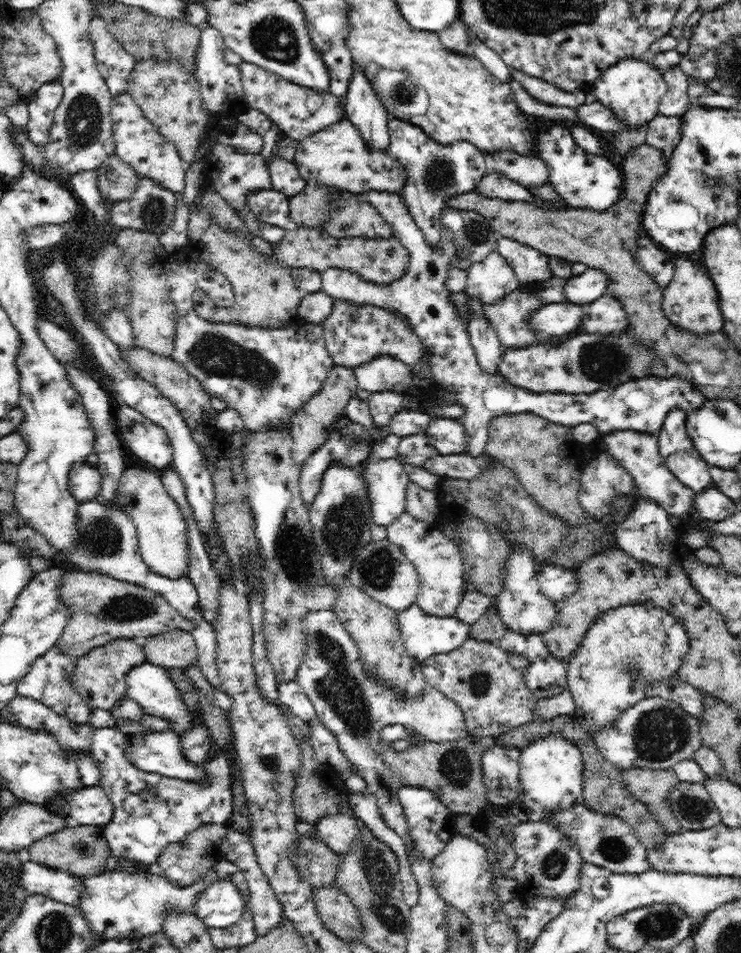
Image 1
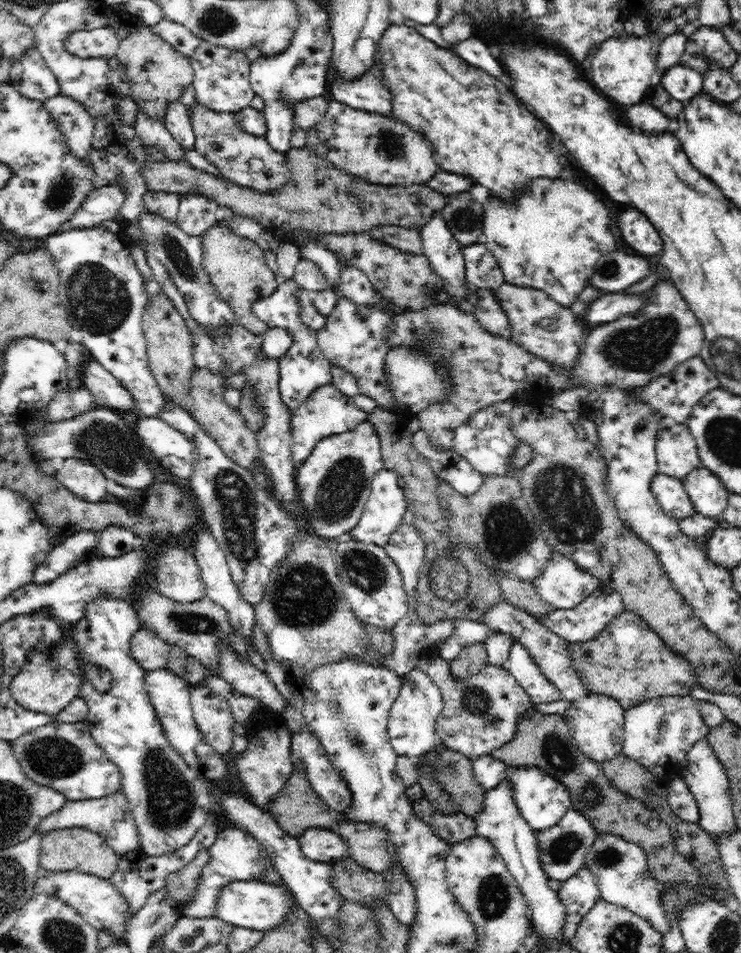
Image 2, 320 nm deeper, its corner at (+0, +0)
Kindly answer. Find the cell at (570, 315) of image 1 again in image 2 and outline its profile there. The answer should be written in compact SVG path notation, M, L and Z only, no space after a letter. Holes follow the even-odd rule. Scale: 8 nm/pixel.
M626 292L601 294L591 302L585 320L591 325L602 325L627 313L638 312L644 304L644 295Z

